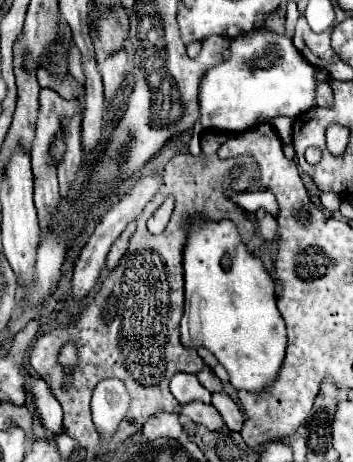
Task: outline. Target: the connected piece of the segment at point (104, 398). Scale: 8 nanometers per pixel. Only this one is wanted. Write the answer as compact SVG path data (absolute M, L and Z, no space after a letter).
M107 378L95 386L91 412L101 442L109 442L113 438L121 420L127 416L129 402L129 392L125 384L121 384L117 378Z

